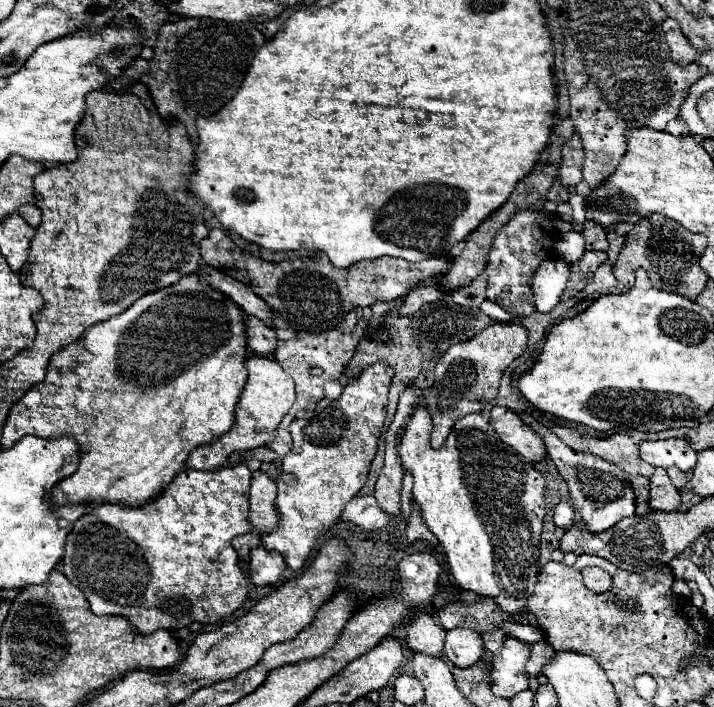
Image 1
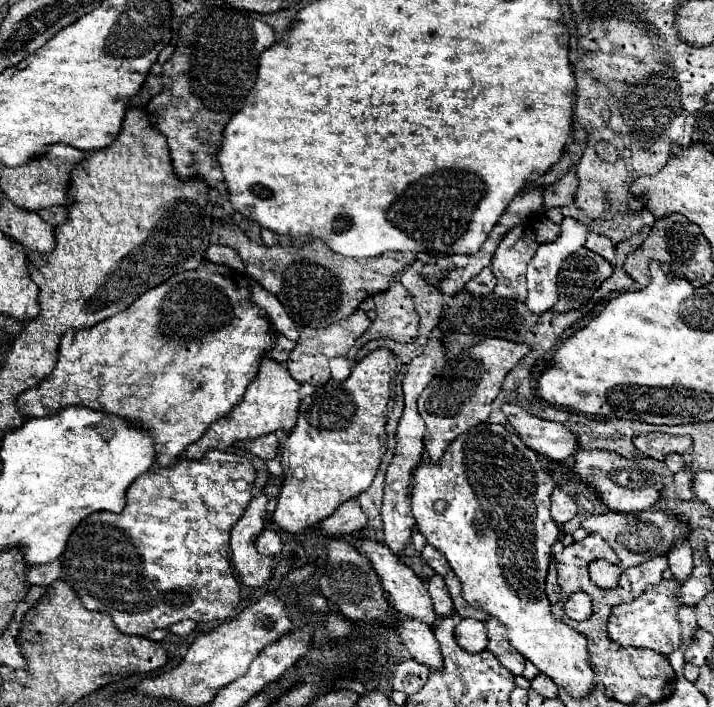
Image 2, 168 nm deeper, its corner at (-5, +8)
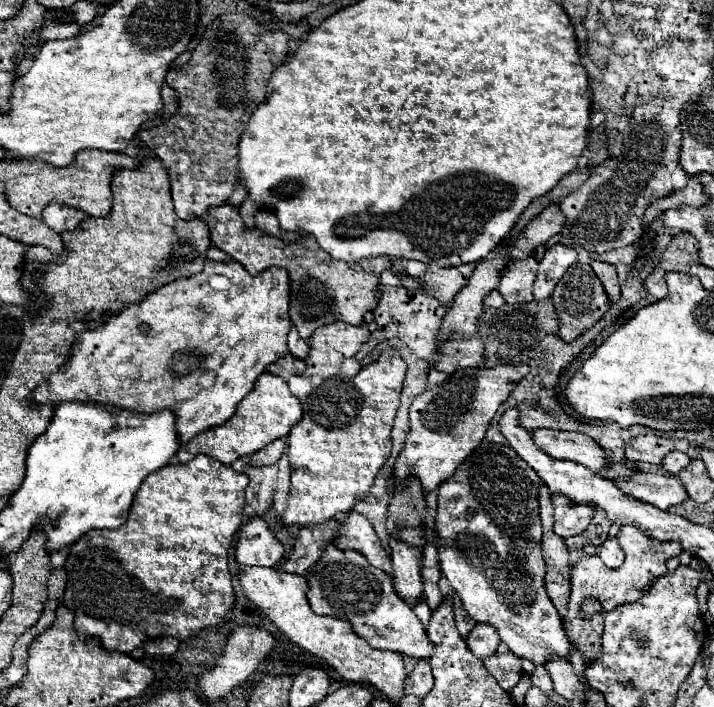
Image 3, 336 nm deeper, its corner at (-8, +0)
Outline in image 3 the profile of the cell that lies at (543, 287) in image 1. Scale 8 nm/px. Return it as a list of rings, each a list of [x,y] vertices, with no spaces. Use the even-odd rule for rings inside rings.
[[[554,244],[552,248],[546,250],[544,258],[538,262],[538,274],[534,282],[534,300],[546,300],[556,282],[564,276],[564,272],[578,262],[578,254],[574,248],[564,246],[564,244]]]

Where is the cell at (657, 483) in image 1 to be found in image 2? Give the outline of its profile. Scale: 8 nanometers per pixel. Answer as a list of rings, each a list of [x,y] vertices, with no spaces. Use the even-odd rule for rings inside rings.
[[[677,472],[675,474],[675,490],[677,490],[677,496],[681,500],[691,500],[695,494],[693,494],[693,480],[695,480],[695,472]]]

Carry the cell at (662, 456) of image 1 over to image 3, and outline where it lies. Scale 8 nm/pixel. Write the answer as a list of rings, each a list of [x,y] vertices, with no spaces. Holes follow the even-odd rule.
[[[646,434],[646,436],[634,438],[626,446],[626,458],[634,462],[648,462],[648,464],[660,466],[668,452],[674,452],[674,450],[688,452],[688,448],[690,448],[688,440],[670,440],[670,438],[658,438],[654,434]]]

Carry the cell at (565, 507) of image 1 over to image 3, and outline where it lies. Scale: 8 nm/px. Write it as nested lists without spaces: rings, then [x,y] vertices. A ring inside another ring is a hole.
[[[552,494],[554,504],[554,532],[560,538],[576,536],[584,532],[592,520],[592,506],[580,506],[560,494]]]

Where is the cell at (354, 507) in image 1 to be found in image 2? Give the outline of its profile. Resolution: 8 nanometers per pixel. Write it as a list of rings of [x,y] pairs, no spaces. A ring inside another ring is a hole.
[[[347,500],[345,504],[341,504],[327,520],[323,520],[319,524],[319,532],[323,536],[343,536],[343,534],[351,534],[357,532],[361,528],[367,526],[367,516],[363,514],[361,506],[357,504],[357,500]]]

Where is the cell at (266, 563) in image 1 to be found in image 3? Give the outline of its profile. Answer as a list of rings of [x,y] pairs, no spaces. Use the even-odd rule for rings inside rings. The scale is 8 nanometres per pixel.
[[[252,518],[242,526],[236,544],[240,566],[276,566],[282,560],[284,546],[262,518]]]

